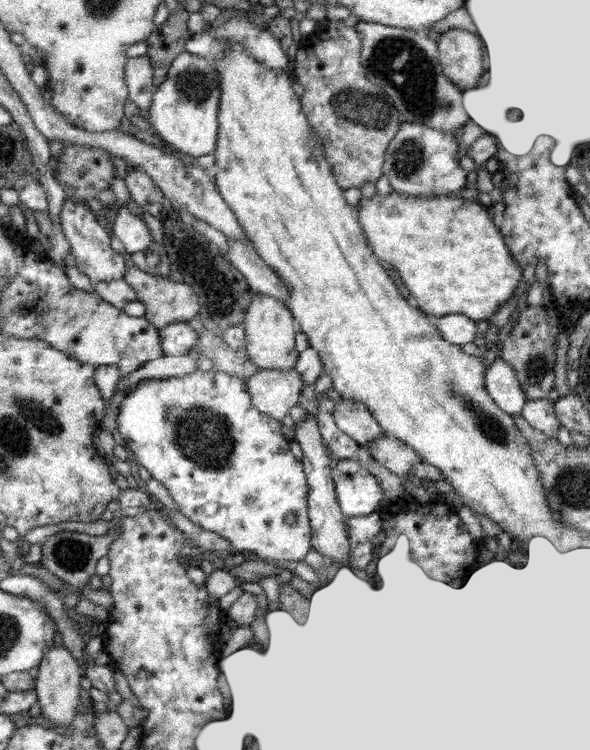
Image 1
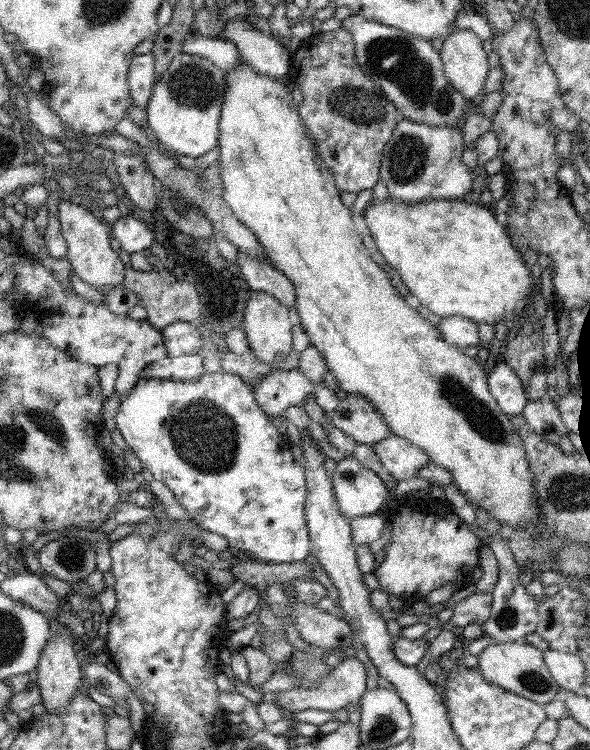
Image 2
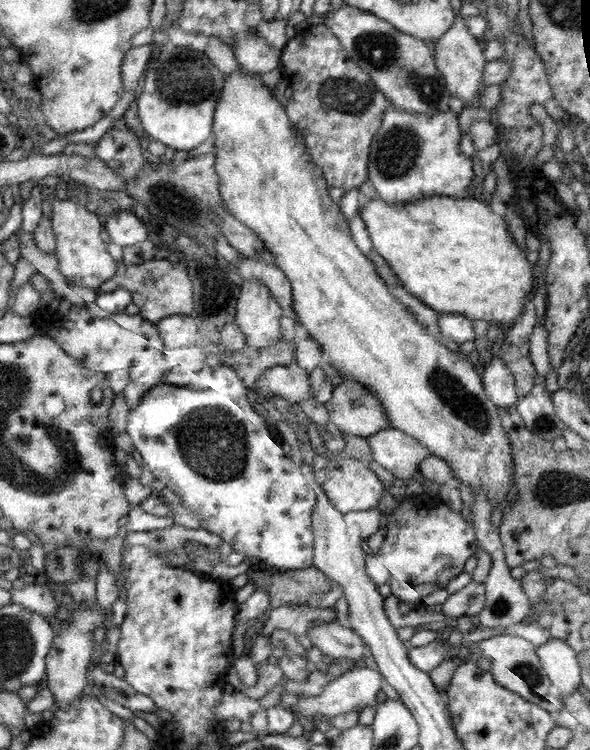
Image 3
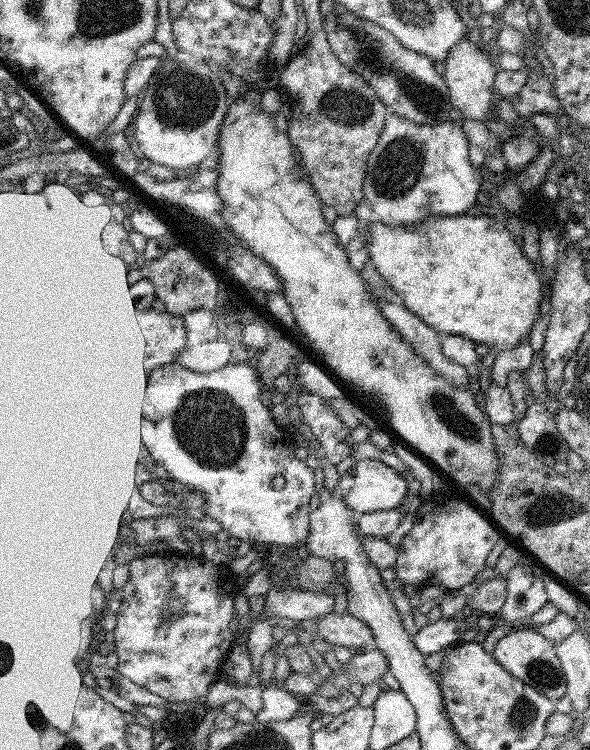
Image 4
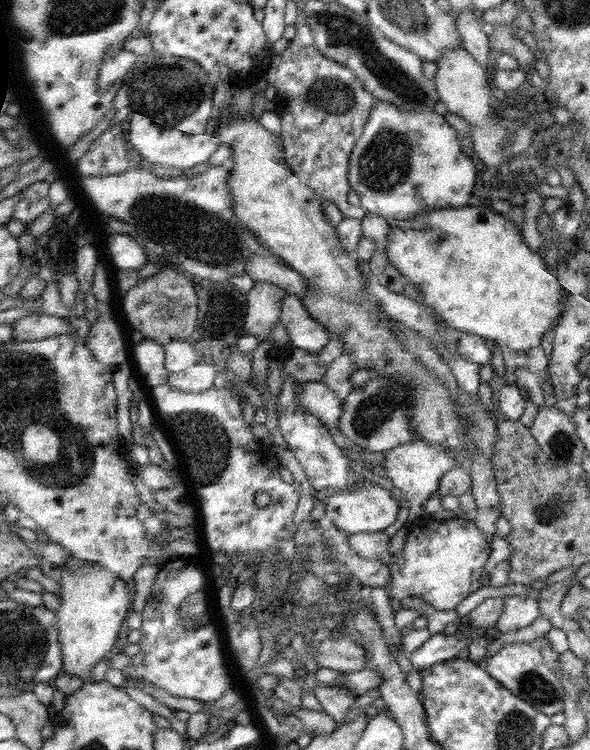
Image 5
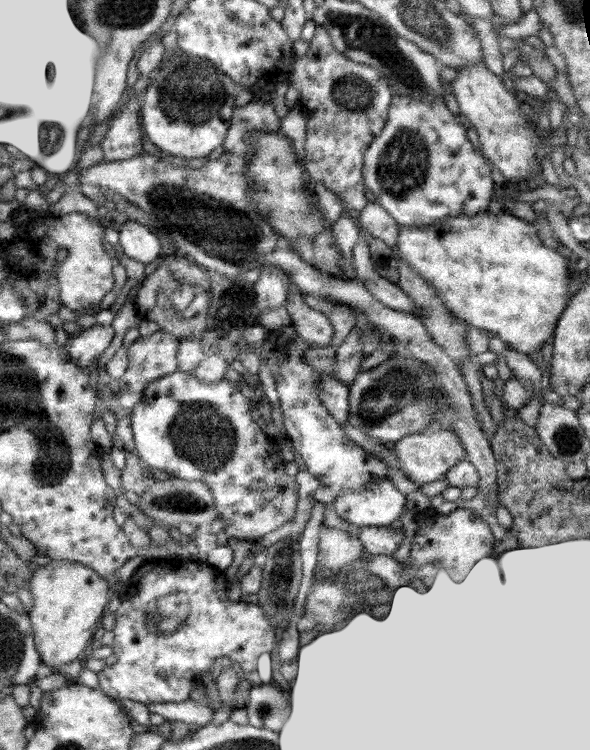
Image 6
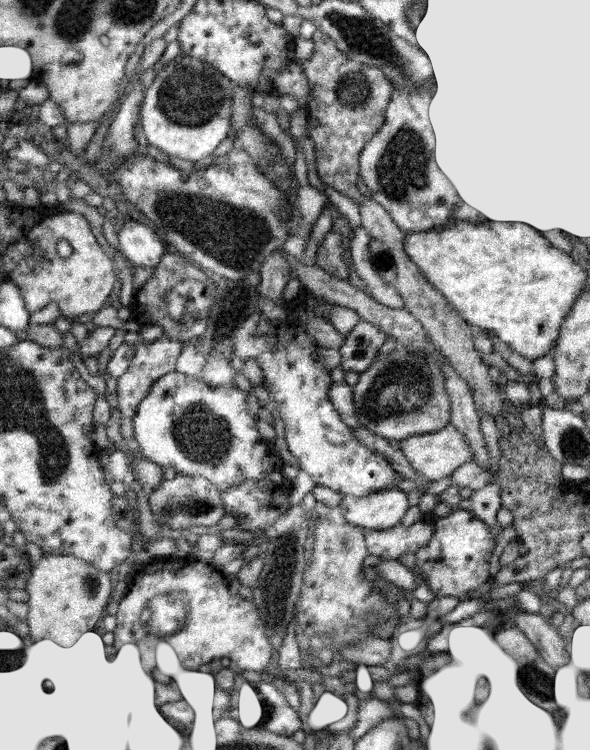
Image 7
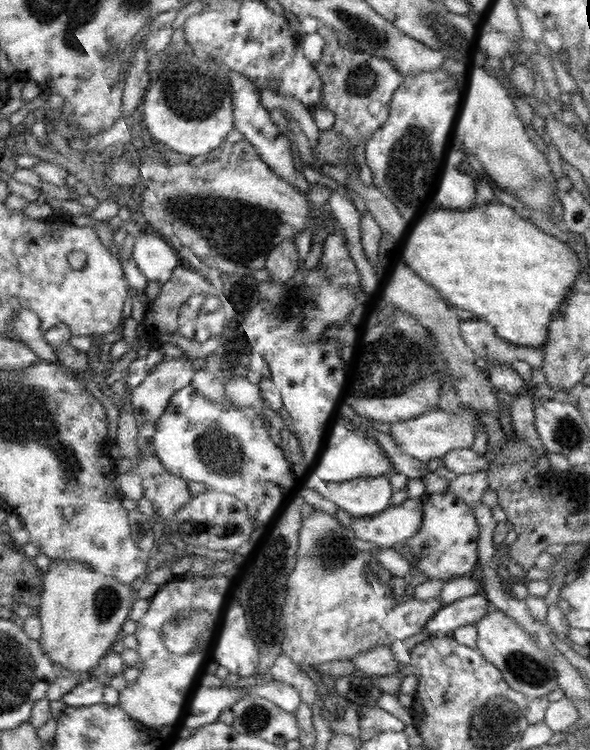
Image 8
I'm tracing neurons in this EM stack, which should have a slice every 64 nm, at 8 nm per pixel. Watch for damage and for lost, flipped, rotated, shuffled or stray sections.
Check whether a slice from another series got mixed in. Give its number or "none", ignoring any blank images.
none

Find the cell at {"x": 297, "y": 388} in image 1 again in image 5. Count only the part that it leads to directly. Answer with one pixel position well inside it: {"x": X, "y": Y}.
{"x": 320, "y": 400}

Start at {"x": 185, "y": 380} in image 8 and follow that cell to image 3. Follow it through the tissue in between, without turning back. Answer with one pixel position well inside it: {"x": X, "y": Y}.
{"x": 102, "y": 345}

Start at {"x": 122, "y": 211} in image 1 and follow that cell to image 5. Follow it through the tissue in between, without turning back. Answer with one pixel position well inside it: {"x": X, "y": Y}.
{"x": 125, "y": 253}

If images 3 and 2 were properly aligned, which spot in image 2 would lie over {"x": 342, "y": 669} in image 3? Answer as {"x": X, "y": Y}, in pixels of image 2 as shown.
{"x": 333, "y": 662}

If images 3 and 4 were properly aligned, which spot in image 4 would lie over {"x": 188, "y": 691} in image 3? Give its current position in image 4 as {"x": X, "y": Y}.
{"x": 183, "y": 679}

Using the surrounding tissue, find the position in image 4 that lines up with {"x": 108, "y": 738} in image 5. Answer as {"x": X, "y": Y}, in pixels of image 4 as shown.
{"x": 85, "y": 737}

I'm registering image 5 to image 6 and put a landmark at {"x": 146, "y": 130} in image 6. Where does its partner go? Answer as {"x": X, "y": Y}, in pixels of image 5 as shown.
{"x": 131, "y": 143}

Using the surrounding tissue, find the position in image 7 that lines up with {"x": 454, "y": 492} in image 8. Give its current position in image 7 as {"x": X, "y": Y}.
{"x": 469, "y": 507}

